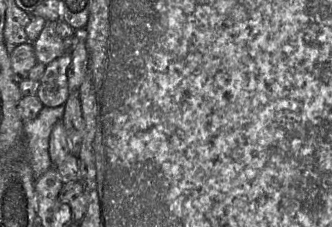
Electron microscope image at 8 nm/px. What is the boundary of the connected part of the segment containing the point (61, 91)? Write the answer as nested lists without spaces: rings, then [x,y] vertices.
[[[66,52],[46,66],[36,94],[44,106],[54,108],[65,105],[70,94],[68,70],[71,62],[71,52]]]

